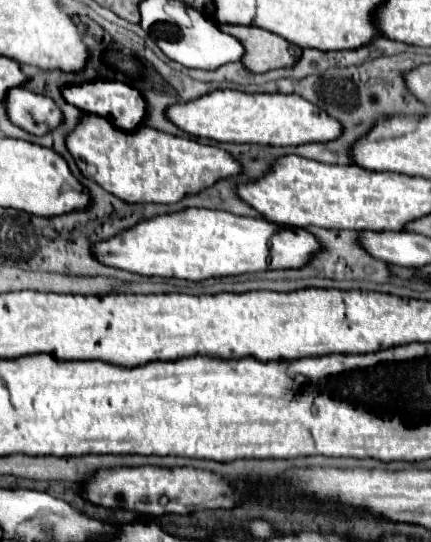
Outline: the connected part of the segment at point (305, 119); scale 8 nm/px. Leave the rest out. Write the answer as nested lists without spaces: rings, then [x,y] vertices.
[[[211,91],[187,103],[175,103],[165,109],[165,117],[193,137],[205,137],[221,143],[261,143],[261,145],[303,145],[327,143],[341,135],[341,123],[317,109],[299,95]]]

